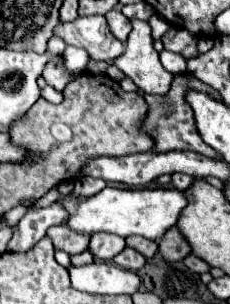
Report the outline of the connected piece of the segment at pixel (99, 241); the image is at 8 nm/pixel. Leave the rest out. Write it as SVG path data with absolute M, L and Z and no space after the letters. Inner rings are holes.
M97 232L91 236L91 254L101 258L101 260L111 260L115 258L121 250L125 248L125 238L109 232Z

